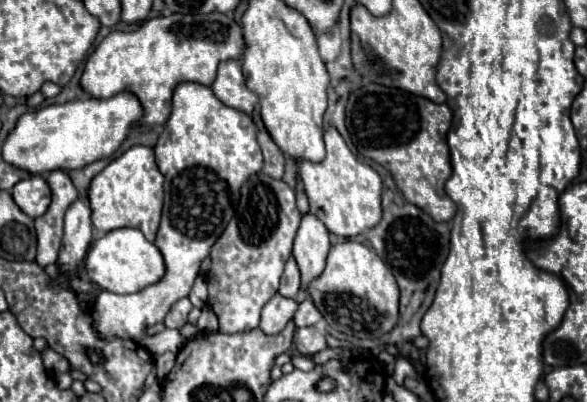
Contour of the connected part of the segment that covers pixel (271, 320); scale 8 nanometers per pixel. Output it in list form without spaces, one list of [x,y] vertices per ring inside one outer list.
[[[279,292],[263,306],[261,310],[261,324],[259,328],[265,334],[279,334],[287,322],[293,318],[297,310],[297,300],[295,298],[285,298]]]

